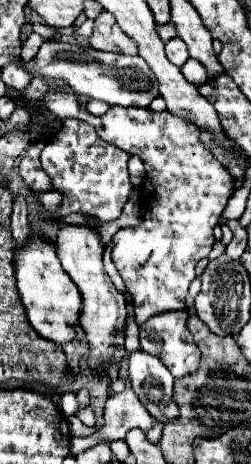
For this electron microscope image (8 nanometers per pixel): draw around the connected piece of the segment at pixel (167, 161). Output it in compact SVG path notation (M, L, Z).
M50 91L42 95L42 101L46 107L58 117L58 119L84 119L88 121L96 133L124 149L130 155L138 155L146 165L146 179L142 185L142 197L148 203L148 211L140 225L136 227L124 227L114 235L114 249L112 249L112 261L124 279L126 291L132 297L134 303L134 315L138 319L138 325L146 323L146 319L170 311L184 309L184 301L188 295L188 287L194 281L194 267L202 257L208 257L212 245L214 245L214 227L218 225L220 213L226 209L226 203L232 195L234 179L230 173L212 157L212 153L202 145L200 131L194 123L180 119L176 115L170 115L170 111L152 111L142 107L110 107L104 115L96 117L86 113L80 107L80 99L74 93L62 93L62 91Z

